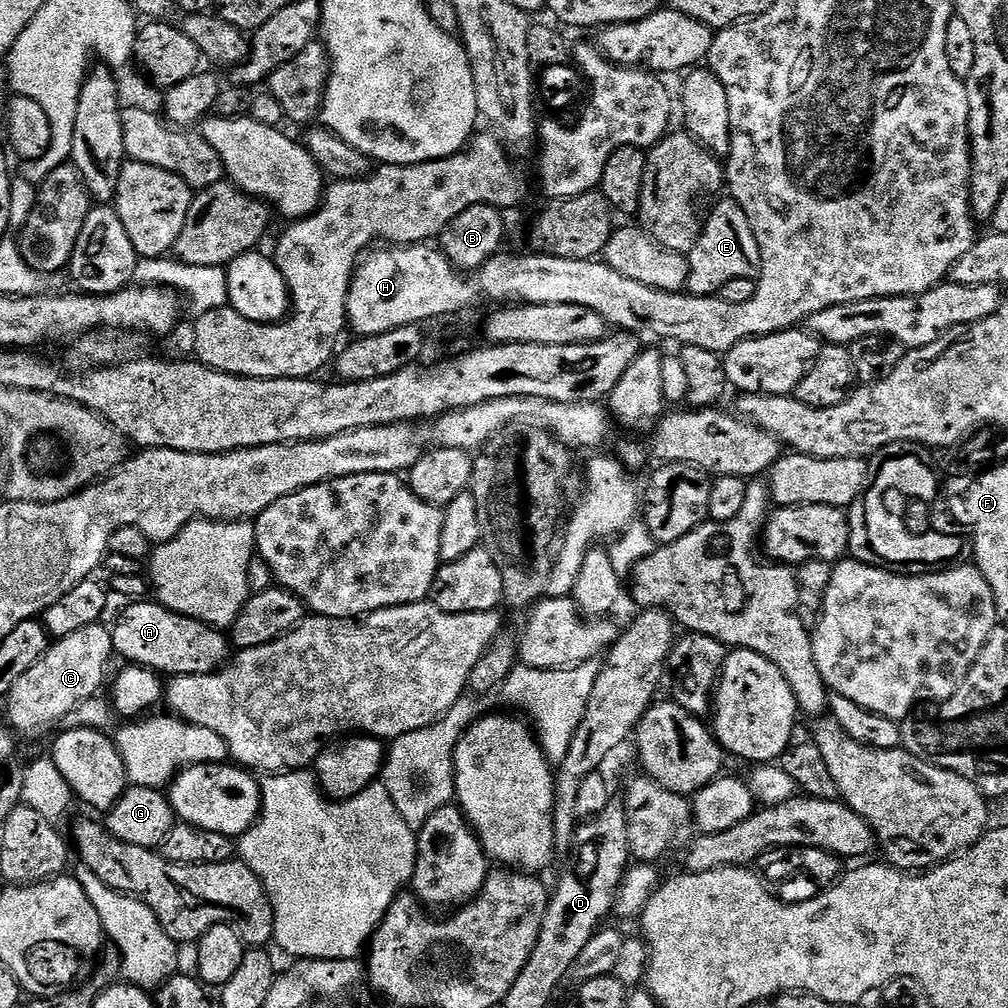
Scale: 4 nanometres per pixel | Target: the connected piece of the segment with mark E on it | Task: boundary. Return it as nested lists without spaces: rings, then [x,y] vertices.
[[[724,198],[713,207],[704,221],[704,229],[698,242],[687,253],[688,286],[687,291],[694,296],[715,297],[734,278],[760,278],[762,254],[758,250],[758,238],[750,230],[750,218],[731,198]]]

